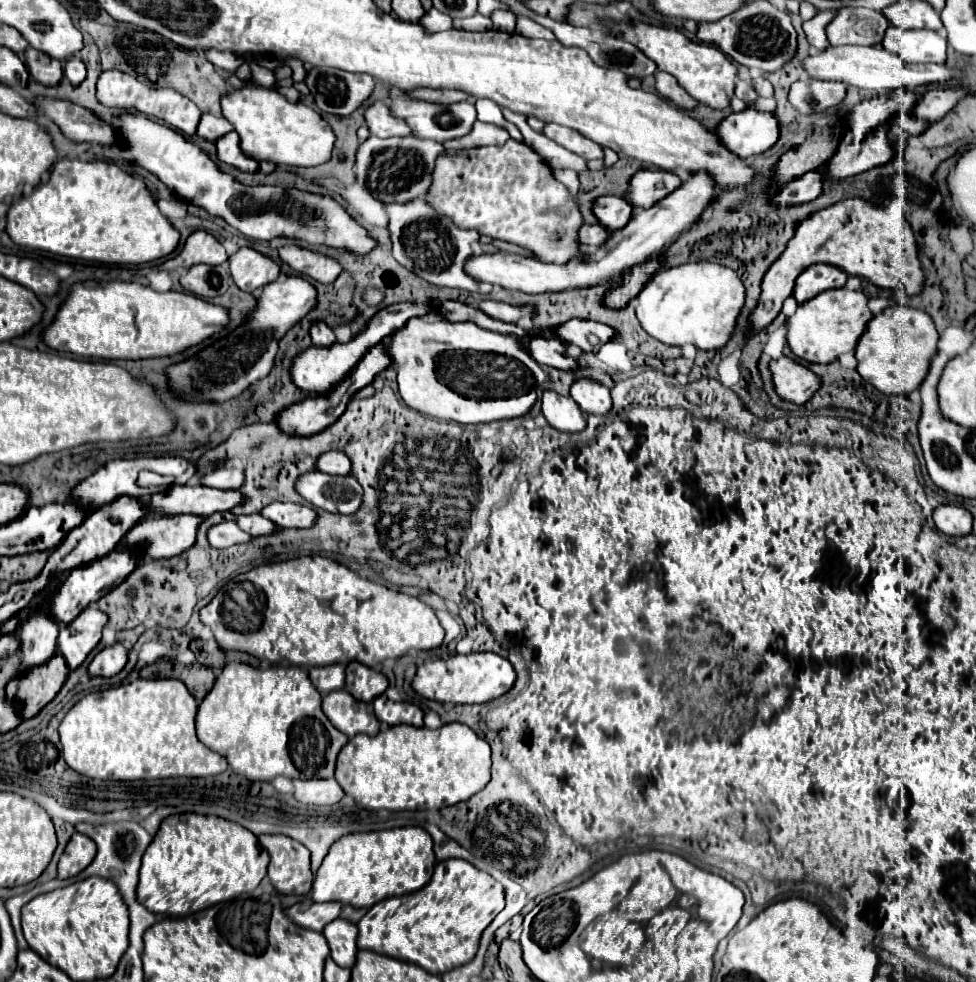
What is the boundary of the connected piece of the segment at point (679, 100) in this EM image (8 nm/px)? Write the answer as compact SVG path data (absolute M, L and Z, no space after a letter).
M656 71L656 89L658 89L658 93L662 95L662 97L666 97L666 99L670 99L674 105L678 105L680 109L684 109L684 111L692 111L692 109L696 109L700 103L694 99L694 97L690 97L688 93L686 93L686 89L682 89L680 85L678 85L678 81L672 77L672 75L668 75L668 73L664 73L664 71Z

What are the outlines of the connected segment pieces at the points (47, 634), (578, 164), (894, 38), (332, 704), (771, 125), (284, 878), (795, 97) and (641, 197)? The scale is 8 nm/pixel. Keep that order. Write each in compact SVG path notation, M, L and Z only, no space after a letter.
M46 615L30 617L18 633L20 641L20 669L16 675L26 673L26 669L34 669L36 665L44 665L52 653L56 653L56 637L58 623L54 623Z
M504 109L502 113L504 113L506 121L514 123L514 125L520 129L520 133L522 133L522 137L524 137L524 143L530 145L534 151L538 151L538 153L546 159L546 163L548 163L550 167L570 167L570 169L574 169L574 171L584 171L584 169L586 169L586 161L584 161L582 157L578 157L578 155L566 151L564 147L556 145L556 143L550 141L548 137L544 137L544 135L536 133L534 129L530 129L524 115L518 115L518 113L510 111L510 109Z
M890 25L882 45L908 63L946 63L948 41L930 29L904 31L896 25Z
M346 689L328 693L322 699L322 711L330 723L346 737L354 737L358 733L376 735L380 729L380 723L374 713L370 713L368 705L356 701Z
M744 109L728 115L718 127L716 137L724 141L724 147L736 157L748 159L770 149L778 139L778 121L772 113L756 109Z
M260 835L258 841L270 853L268 877L278 893L308 895L312 889L308 849L284 835Z
M800 79L790 85L788 101L798 113L822 113L830 107L836 107L846 97L846 85L836 81L818 81L818 79Z
M640 169L638 173L632 175L624 199L628 199L632 207L650 209L654 203L658 203L678 187L680 187L680 179L668 171Z

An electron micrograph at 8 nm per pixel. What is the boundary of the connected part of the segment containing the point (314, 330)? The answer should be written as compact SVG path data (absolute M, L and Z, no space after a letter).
M314 321L312 323L310 337L312 337L312 343L320 345L320 347L328 347L328 345L332 345L336 341L334 331L328 325L324 325L324 321Z

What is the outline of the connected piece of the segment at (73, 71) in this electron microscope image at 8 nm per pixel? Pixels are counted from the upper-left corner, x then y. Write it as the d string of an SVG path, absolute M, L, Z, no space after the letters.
M74 55L74 57L70 57L70 59L66 61L66 65L64 65L64 75L68 77L68 81L70 81L72 85L80 85L80 83L86 79L86 67L84 67L84 63L82 63L82 59L80 59L78 55Z

